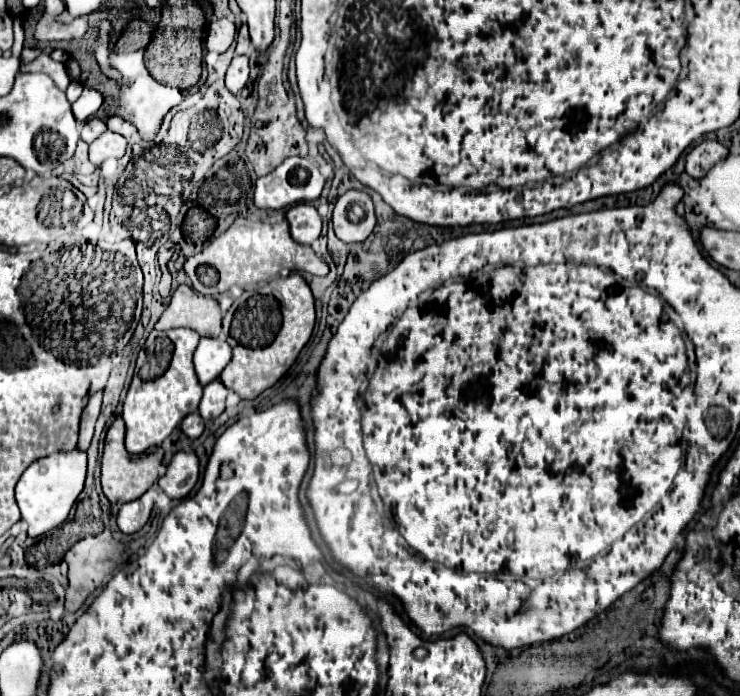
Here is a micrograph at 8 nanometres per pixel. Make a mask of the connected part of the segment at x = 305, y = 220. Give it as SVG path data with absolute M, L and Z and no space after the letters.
M310 203L294 205L286 211L286 219L290 223L290 233L292 233L294 241L298 241L302 245L310 245L312 241L316 241L320 237L322 219L314 205L310 205Z

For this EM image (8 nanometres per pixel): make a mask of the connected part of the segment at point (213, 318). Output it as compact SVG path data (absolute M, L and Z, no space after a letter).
M180 285L174 295L170 305L166 307L166 311L162 313L162 317L156 323L156 329L174 329L174 327L190 327L194 331L200 333L200 337L218 337L220 335L220 325L222 325L222 311L216 299L200 295L196 291L192 291L188 285Z

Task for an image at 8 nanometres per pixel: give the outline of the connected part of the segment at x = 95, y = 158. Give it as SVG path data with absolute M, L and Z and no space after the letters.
M106 131L102 137L98 137L90 145L90 161L94 165L100 165L108 157L120 159L124 155L124 151L126 151L126 139L122 135L118 135L118 133Z

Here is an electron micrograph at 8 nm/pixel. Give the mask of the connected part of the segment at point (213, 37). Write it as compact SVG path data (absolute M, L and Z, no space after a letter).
M230 19L212 21L206 31L206 49L216 51L216 53L224 53L232 45L234 35L236 35L236 27Z

